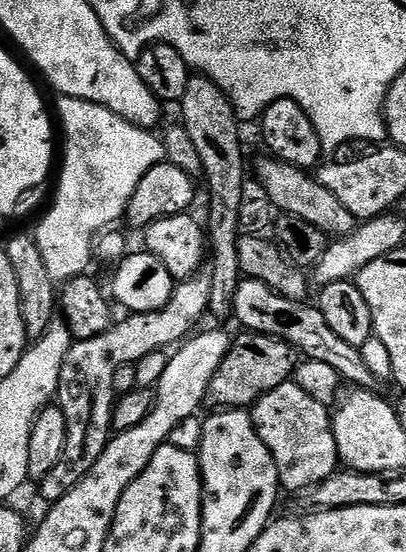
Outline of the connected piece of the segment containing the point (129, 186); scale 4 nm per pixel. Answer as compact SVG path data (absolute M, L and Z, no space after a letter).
M59 96L57 100L60 133L61 136L62 133L66 136L63 141L62 138L60 141L62 170L58 173L54 202L51 203L50 210L39 219L38 226L32 229L32 236L44 259L44 267L48 267L51 281L62 283L87 272L86 264L90 261L90 253L92 257L92 242L96 235L107 228L105 225L109 221L114 221L117 217L119 220L123 216L126 200L130 197L136 183L153 165L163 160L165 151L161 140L151 130L128 123L120 115L108 111L103 105L93 105L90 101L81 101L75 97Z

